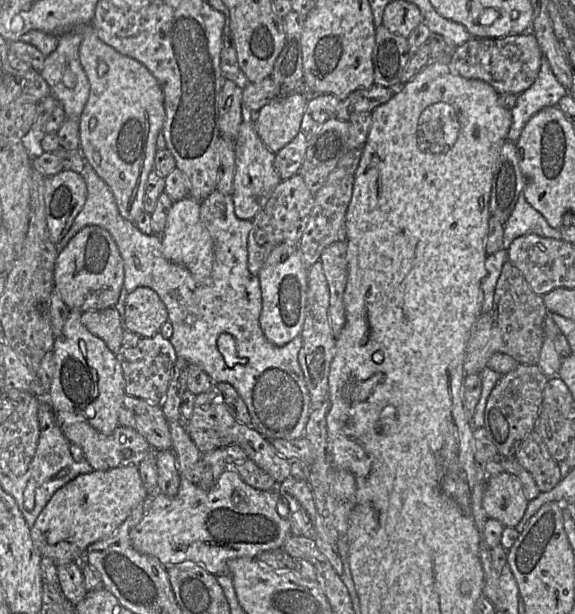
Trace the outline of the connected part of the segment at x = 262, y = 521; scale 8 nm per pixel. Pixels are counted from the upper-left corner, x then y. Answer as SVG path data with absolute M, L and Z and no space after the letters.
M187 421L168 423L172 450L176 455L180 473L179 489L174 496L167 496L160 492L155 497L150 510L145 512L141 521L130 531L130 541L133 548L140 553L156 557L165 567L191 561L201 565L206 571L216 576L228 575L227 562L230 559L257 558L264 551L281 548L286 538L291 535L291 528L289 520L279 515L279 504L282 500L277 488L271 490L256 489L245 483L232 467L226 468L209 490L192 483L187 479L185 473L202 457L202 454L186 430Z

